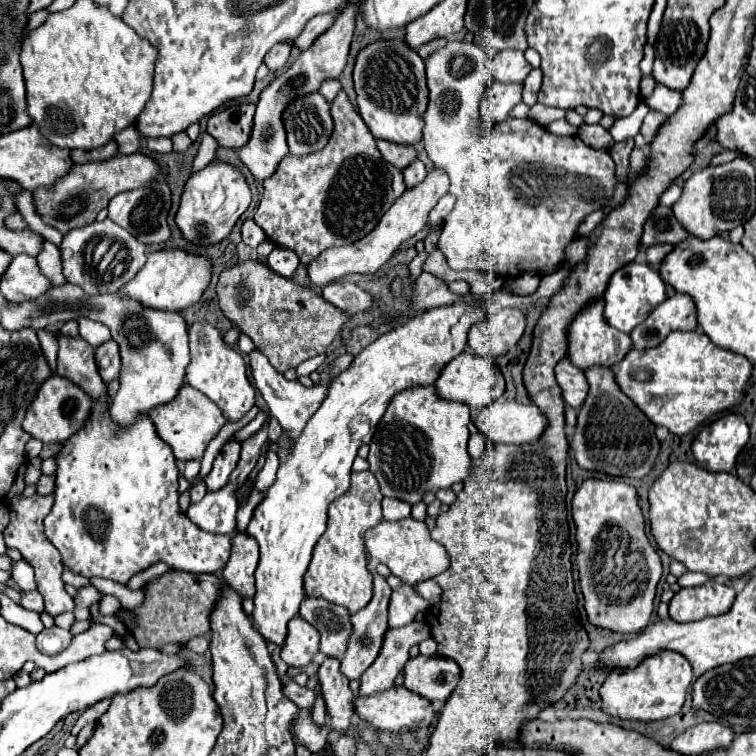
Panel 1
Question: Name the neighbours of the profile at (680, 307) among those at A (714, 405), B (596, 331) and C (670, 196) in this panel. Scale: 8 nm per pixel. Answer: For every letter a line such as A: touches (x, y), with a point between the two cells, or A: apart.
A: touches (663, 339)
B: touches (631, 340)
C: apart

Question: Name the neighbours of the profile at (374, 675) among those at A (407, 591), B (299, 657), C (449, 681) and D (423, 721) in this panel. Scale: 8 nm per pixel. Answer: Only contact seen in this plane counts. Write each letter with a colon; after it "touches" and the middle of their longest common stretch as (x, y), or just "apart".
A: touches (401, 626)
B: apart
C: touches (405, 665)
D: touches (375, 694)

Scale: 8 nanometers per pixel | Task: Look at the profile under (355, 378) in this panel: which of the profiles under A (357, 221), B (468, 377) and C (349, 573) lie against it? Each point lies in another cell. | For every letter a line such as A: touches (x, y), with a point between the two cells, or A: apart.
A: apart
B: touches (445, 365)
C: touches (323, 532)

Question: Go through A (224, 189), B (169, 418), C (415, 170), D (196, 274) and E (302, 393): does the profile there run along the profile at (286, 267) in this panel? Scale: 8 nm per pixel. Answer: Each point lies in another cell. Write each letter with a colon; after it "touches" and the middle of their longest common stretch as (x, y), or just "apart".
A: apart
B: apart
C: apart
D: apart
E: apart

